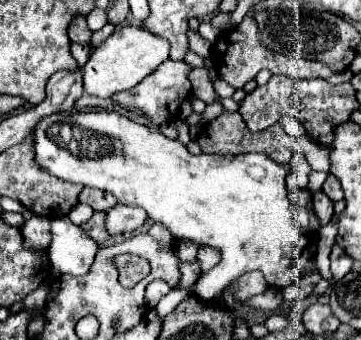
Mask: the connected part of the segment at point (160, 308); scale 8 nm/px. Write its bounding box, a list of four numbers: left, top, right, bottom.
[154,286,194,324]

